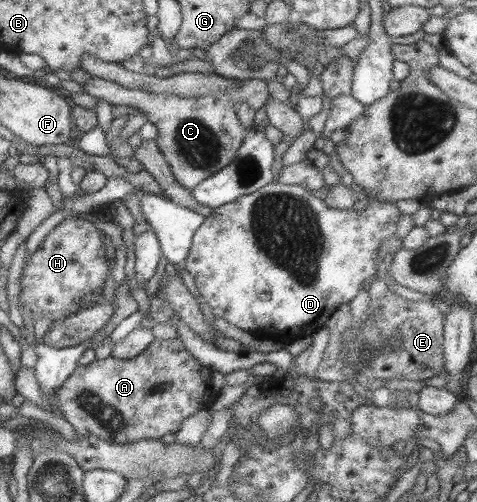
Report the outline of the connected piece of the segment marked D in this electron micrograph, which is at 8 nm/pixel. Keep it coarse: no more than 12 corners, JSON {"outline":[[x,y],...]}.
{"outline":[[274,181],[212,208],[182,268],[283,346],[376,273],[393,202]]}

